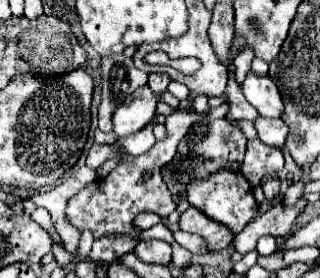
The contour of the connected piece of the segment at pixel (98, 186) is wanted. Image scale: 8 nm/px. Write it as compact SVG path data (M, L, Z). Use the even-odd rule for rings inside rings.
M182 112L170 114L166 118L166 130L168 130L166 140L156 142L142 156L124 156L124 162L120 166L116 166L106 178L86 184L76 196L72 196L68 200L68 206L66 206L68 222L78 232L90 230L96 240L104 238L104 236L114 236L114 238L128 236L128 238L134 238L136 242L140 242L142 230L134 224L134 220L140 212L154 212L162 217L167 217L176 208L172 194L170 194L166 182L162 180L160 168L174 158L182 136L194 124L200 124L200 122L206 122L204 114L182 114ZM144 176L148 176L148 178L144 178Z

